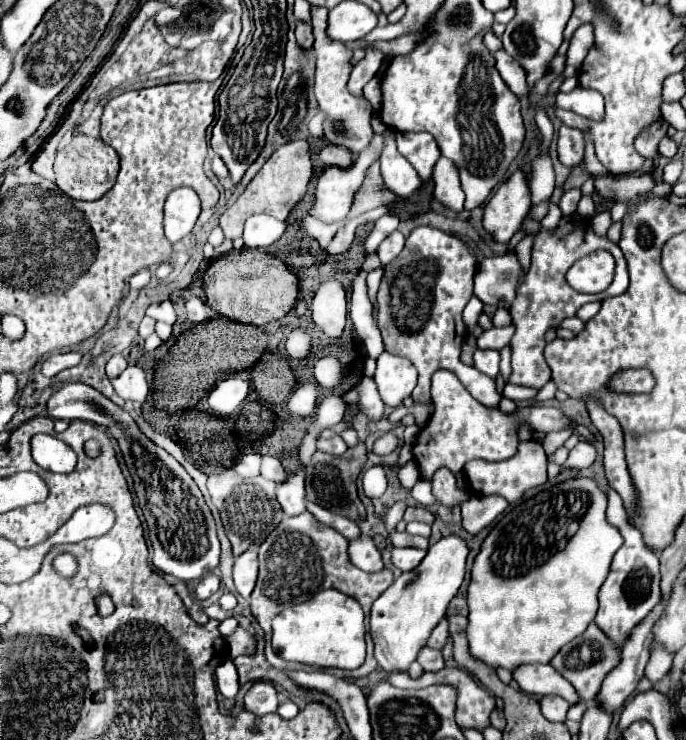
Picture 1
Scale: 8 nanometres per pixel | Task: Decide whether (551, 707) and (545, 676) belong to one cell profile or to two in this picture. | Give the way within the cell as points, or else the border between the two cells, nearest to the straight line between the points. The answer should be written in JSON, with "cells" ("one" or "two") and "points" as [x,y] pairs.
{"cells":"two","points":[[538,698],[542,698],[546,695],[559,695],[560,697],[562,697],[562,699],[565,699],[571,706]]}

